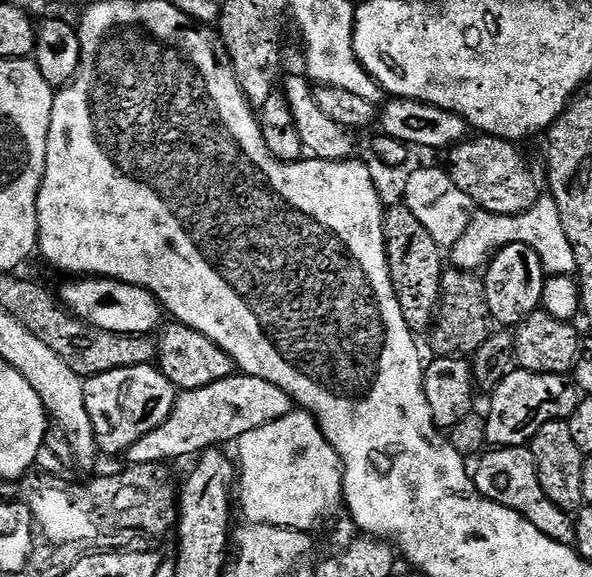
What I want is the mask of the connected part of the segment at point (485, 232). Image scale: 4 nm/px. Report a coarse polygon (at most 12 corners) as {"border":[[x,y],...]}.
{"border":[[558,204],[524,214],[473,213],[450,248],[476,272],[497,250],[532,246],[549,275],[576,274]]}

